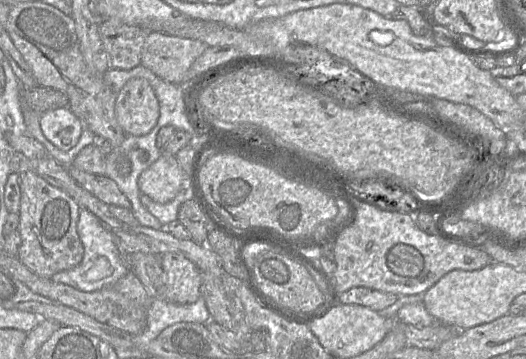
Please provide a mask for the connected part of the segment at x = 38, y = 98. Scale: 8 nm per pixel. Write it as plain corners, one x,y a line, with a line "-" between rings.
45,86
20,87
20,108
26,125
26,135
44,145
45,135
40,129
40,120
47,112
68,108
67,95
57,89

